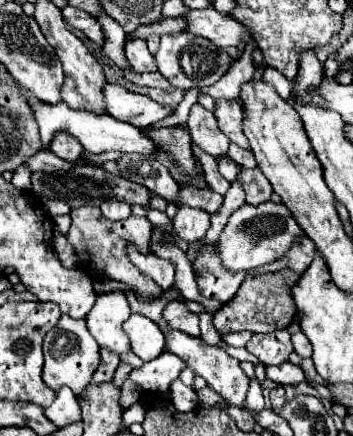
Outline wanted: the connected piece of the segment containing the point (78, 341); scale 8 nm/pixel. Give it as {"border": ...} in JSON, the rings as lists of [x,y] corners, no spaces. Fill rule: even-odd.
{"border":[[[63,314],[59,324],[47,332],[43,340],[43,354],[45,354],[45,364],[43,364],[43,382],[49,384],[51,390],[59,390],[61,386],[69,386],[73,394],[81,394],[83,388],[91,382],[93,372],[99,366],[99,346],[95,338],[89,334],[85,320],[73,320],[71,316]]]}

